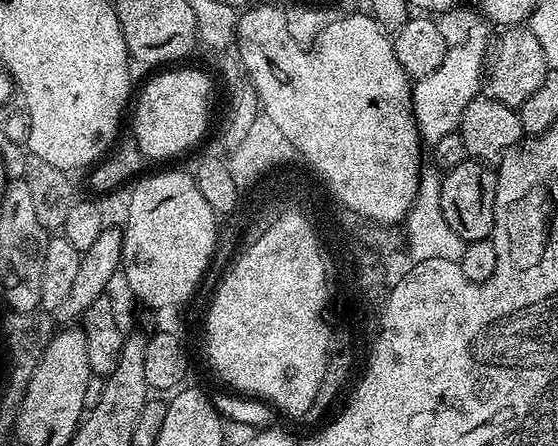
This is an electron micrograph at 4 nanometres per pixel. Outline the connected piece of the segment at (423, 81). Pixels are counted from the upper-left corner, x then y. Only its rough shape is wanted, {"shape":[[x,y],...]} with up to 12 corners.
{"shape":[[486,25],[469,27],[411,91],[424,143],[456,133],[485,78]]}

